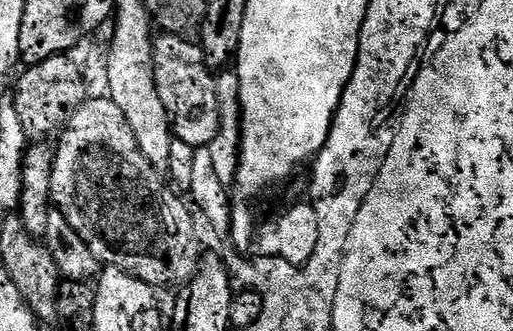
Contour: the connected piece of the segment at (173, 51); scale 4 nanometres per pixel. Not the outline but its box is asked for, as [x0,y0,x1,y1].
[154,34,222,149]

